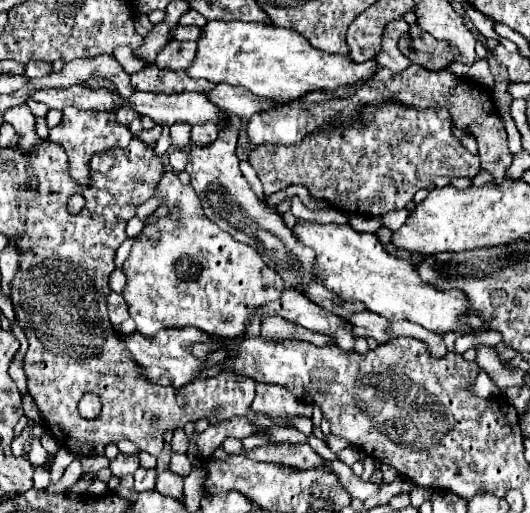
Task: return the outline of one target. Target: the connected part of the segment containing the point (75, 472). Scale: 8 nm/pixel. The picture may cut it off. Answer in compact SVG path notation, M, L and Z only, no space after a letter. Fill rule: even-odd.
M76 458L66 469L60 482L56 484L50 484L46 488L46 492L65 492L70 486L74 485L80 479L83 471L81 468L81 463L78 458Z

